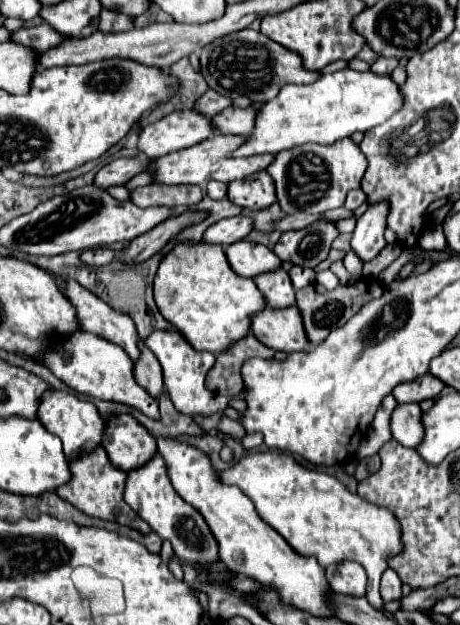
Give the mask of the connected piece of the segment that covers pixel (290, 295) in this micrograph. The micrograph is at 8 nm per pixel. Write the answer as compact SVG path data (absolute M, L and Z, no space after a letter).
M284 268L276 270L276 274L260 274L260 278L254 278L254 282L262 294L266 294L264 298L270 308L296 306L296 290Z

